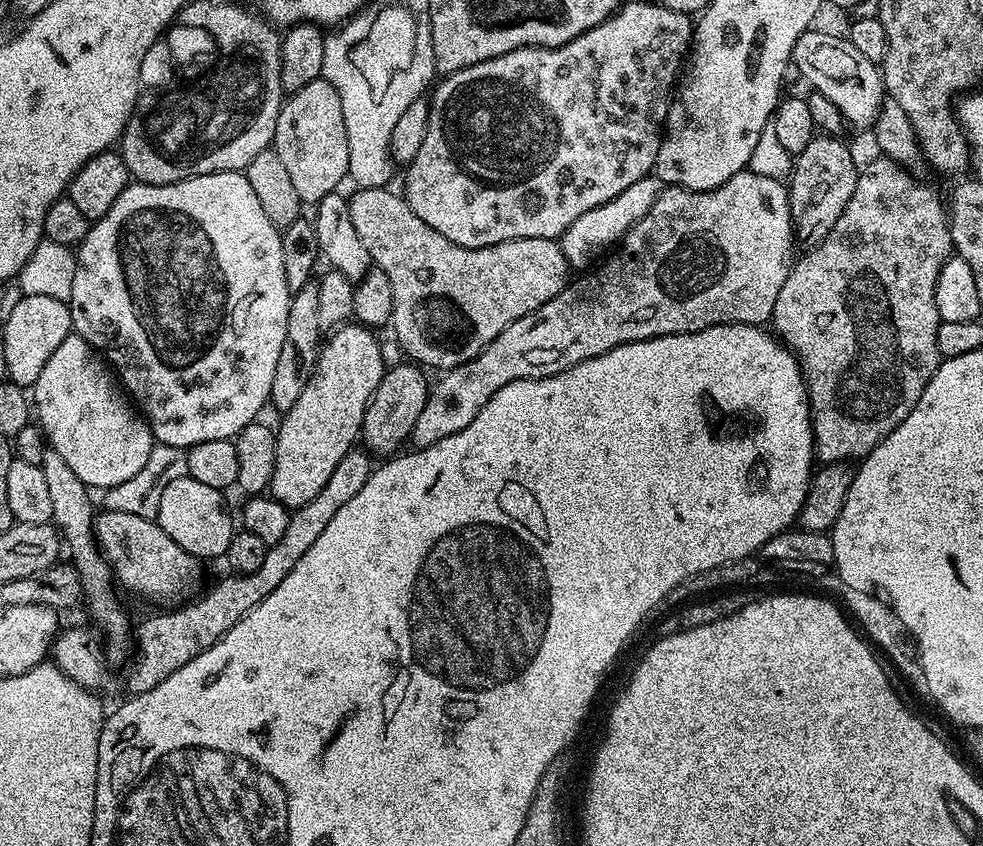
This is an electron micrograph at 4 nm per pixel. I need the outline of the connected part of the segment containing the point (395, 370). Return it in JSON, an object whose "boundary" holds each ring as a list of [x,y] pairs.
{"boundary":[[[403,363],[396,364],[393,368],[391,365],[385,371],[382,382],[378,382],[378,390],[374,390],[364,415],[363,447],[377,457],[380,455],[380,458],[391,457],[405,447],[403,444],[411,437],[414,422],[418,422],[418,414],[422,414],[422,406],[426,406],[430,380],[423,376],[425,373],[415,363]]]}

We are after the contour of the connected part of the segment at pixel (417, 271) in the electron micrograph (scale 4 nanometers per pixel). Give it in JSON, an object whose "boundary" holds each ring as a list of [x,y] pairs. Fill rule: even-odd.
{"boundary":[[[391,187],[382,188],[356,188],[348,196],[348,209],[350,210],[350,222],[354,222],[354,230],[358,238],[362,238],[362,246],[366,246],[366,254],[370,254],[373,265],[381,268],[390,278],[390,286],[394,286],[394,310],[390,321],[390,328],[396,331],[396,340],[400,348],[405,352],[409,361],[428,368],[440,368],[447,370],[474,358],[474,346],[484,344],[484,340],[493,340],[506,330],[518,318],[538,310],[550,298],[554,298],[569,283],[570,265],[564,260],[564,255],[556,240],[546,238],[518,238],[498,242],[489,248],[467,248],[450,242],[450,238],[442,238],[438,230],[430,230],[414,210],[404,200],[399,191],[391,192]],[[448,296],[448,300],[456,300],[460,308],[465,308],[476,323],[477,339],[466,350],[457,352],[444,352],[438,350],[432,344],[422,342],[420,327],[424,320],[426,302],[430,298],[442,298]]]}

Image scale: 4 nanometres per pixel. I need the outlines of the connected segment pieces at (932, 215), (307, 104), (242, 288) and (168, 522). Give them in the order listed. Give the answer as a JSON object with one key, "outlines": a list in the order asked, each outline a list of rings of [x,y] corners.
{"outlines":[[[[878,156],[878,159],[866,165],[865,168],[863,165],[862,171],[857,175],[854,194],[850,194],[850,202],[846,202],[846,210],[842,210],[842,218],[838,218],[838,222],[834,222],[834,230],[830,230],[830,234],[826,234],[824,241],[815,245],[809,252],[812,252],[809,256],[804,256],[801,260],[799,257],[799,259],[793,263],[791,270],[788,271],[786,282],[782,282],[782,290],[778,294],[778,302],[774,302],[774,310],[772,311],[770,324],[774,329],[775,335],[791,348],[797,360],[799,360],[802,365],[804,384],[808,387],[808,413],[812,416],[812,438],[816,446],[815,459],[819,461],[821,465],[856,462],[867,456],[869,452],[872,452],[874,446],[878,446],[884,440],[884,437],[889,436],[890,433],[903,422],[906,418],[906,414],[910,414],[910,410],[914,410],[918,398],[922,398],[922,390],[926,390],[930,378],[936,373],[940,365],[942,357],[938,350],[938,330],[940,329],[942,321],[938,314],[938,306],[936,305],[936,283],[938,282],[938,274],[942,270],[942,266],[954,252],[952,247],[952,234],[948,229],[948,210],[945,201],[942,199],[942,196],[940,200],[939,194],[936,193],[930,185],[923,184],[920,178],[917,178],[913,173],[908,172],[905,168],[901,168],[900,165],[888,157]]],[[[321,78],[314,82],[309,82],[306,86],[302,86],[302,90],[291,93],[280,106],[280,113],[278,114],[278,122],[276,123],[272,142],[278,158],[282,158],[282,163],[286,165],[286,171],[290,173],[290,183],[294,185],[294,190],[298,190],[298,198],[301,202],[305,205],[315,206],[320,203],[322,198],[326,198],[326,194],[337,191],[341,187],[339,184],[345,183],[348,174],[348,163],[350,162],[350,146],[346,138],[346,122],[342,118],[342,102],[338,102],[338,90],[334,90],[334,86],[330,86],[328,80]]],[[[219,172],[166,186],[129,183],[128,188],[118,194],[118,202],[114,202],[104,217],[89,227],[86,238],[78,245],[74,290],[70,301],[75,335],[81,336],[90,347],[95,348],[114,369],[123,391],[148,421],[155,443],[187,450],[198,446],[198,442],[232,440],[245,426],[255,421],[264,404],[266,408],[271,401],[278,350],[282,350],[282,342],[286,338],[286,314],[290,314],[292,301],[292,293],[286,286],[286,270],[282,270],[280,233],[281,229],[276,228],[262,211],[258,194],[254,194],[254,186],[250,186],[247,175],[244,172]]],[[[183,476],[170,482],[166,490],[162,490],[162,502],[158,502],[156,523],[186,550],[186,554],[195,556],[201,562],[220,560],[230,546],[230,538],[234,531],[232,520],[228,517],[228,508],[224,505],[221,489],[205,486],[202,482],[194,482],[192,476]]]]}

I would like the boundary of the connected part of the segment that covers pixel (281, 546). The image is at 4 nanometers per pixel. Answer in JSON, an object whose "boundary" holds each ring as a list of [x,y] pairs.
{"boundary":[[[360,446],[347,452],[342,462],[338,462],[334,474],[330,474],[326,486],[318,490],[318,495],[310,498],[306,506],[292,512],[290,526],[286,526],[286,534],[282,534],[278,542],[268,546],[266,559],[263,560],[262,566],[258,566],[258,570],[254,570],[254,574],[225,575],[225,580],[218,581],[208,593],[205,591],[191,602],[161,611],[164,612],[161,616],[152,616],[138,624],[134,632],[136,661],[128,672],[127,691],[135,694],[154,690],[154,686],[158,686],[158,682],[166,682],[166,678],[170,678],[174,670],[182,670],[186,662],[198,658],[198,654],[210,650],[214,642],[234,630],[234,626],[238,626],[238,622],[242,622],[242,618],[246,618],[246,614],[250,614],[250,610],[254,610],[254,606],[258,606],[262,598],[270,598],[270,594],[274,594],[274,590],[278,590],[278,586],[286,579],[286,574],[290,574],[290,570],[298,566],[302,554],[306,554],[306,550],[314,546],[314,541],[320,537],[322,530],[330,526],[330,518],[334,518],[334,514],[338,514],[338,510],[342,510],[342,506],[346,506],[346,502],[350,502],[350,498],[354,498],[354,494],[358,494],[362,486],[366,486],[374,471],[371,459],[373,460],[373,457]]]}

